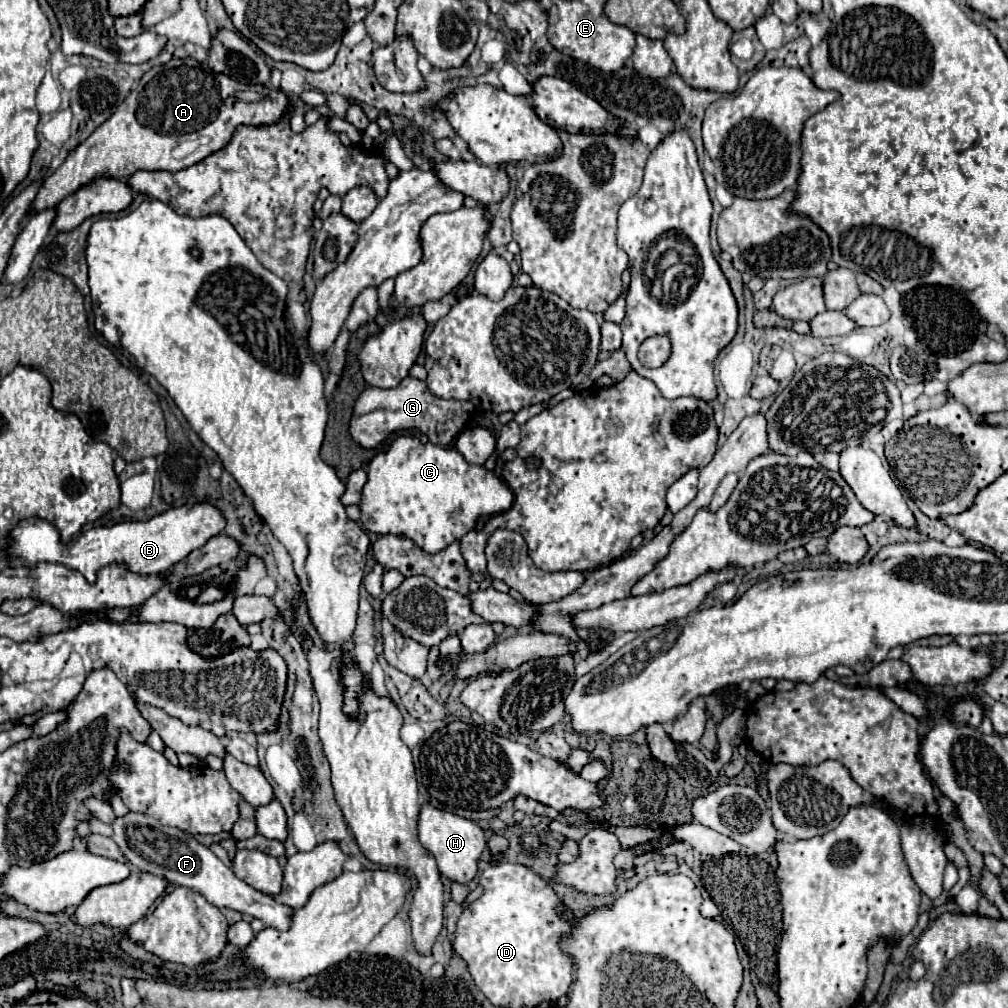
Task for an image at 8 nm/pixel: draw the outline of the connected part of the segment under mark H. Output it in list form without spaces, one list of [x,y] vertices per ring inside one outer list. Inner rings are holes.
[[[427,803],[421,807],[421,815],[419,815],[419,839],[421,845],[435,855],[439,871],[449,881],[467,885],[477,875],[477,865],[487,843],[485,843],[483,829],[475,821],[457,817],[455,813],[435,809]]]

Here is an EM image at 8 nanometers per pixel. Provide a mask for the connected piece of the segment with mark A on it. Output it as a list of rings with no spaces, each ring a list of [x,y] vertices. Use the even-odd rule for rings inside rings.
[[[173,59],[165,65],[153,67],[151,71],[147,71],[137,89],[131,91],[131,95],[117,107],[117,111],[103,123],[99,125],[67,159],[61,167],[57,167],[47,179],[43,179],[41,189],[37,191],[37,197],[31,205],[31,213],[37,211],[45,211],[45,209],[53,209],[57,207],[59,201],[63,201],[67,195],[75,193],[79,187],[85,187],[87,183],[99,179],[99,177],[107,177],[107,179],[119,179],[125,181],[129,175],[133,175],[139,169],[145,171],[179,171],[185,167],[191,167],[199,161],[203,161],[207,155],[219,151],[221,147],[225,147],[235,131],[237,125],[269,125],[275,123],[279,117],[285,115],[289,105],[289,99],[281,93],[281,91],[269,91],[263,85],[243,85],[233,81],[227,75],[217,75],[211,69],[203,69],[201,63],[197,63],[195,59]],[[237,91],[257,91],[257,93],[267,93],[267,99],[261,99],[257,103],[247,103],[247,101],[235,101],[233,105],[225,105],[225,101],[229,97],[233,97]]]

